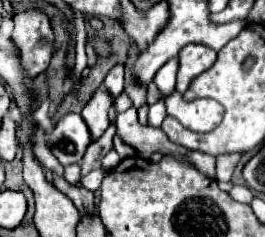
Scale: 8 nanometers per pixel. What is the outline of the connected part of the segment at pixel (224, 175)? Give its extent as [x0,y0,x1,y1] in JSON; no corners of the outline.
[217,153,239,181]

